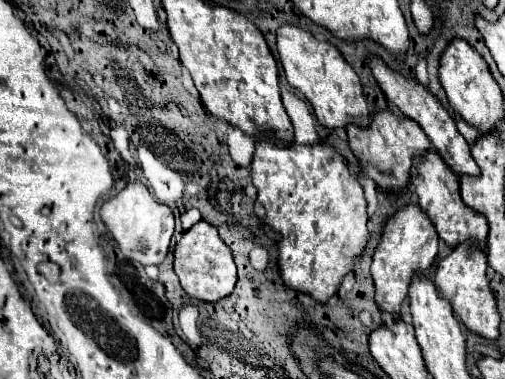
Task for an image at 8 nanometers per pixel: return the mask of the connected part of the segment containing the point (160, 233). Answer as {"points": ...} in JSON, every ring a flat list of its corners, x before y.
{"points":[[131,181,121,193,105,201,101,207,101,219,127,259,139,261,141,265,161,265,165,261,175,231,175,215,167,205,157,203,143,183]]}

